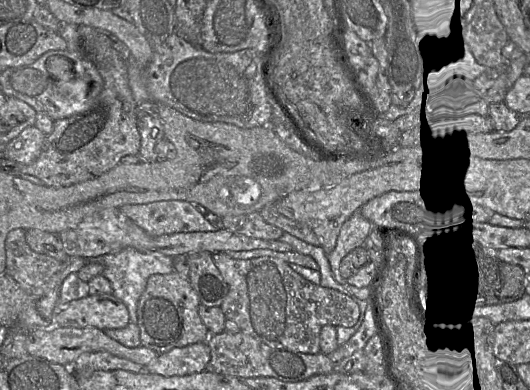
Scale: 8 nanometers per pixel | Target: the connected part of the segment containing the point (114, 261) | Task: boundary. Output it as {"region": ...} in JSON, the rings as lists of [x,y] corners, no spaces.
{"region":[[[131,247],[124,248],[117,253],[87,259],[87,261],[97,261],[103,265],[104,269],[101,275],[111,283],[112,294],[126,305],[132,323],[137,323],[137,305],[145,290],[148,278],[155,274],[174,272],[172,257],[159,252],[140,252]]]}

